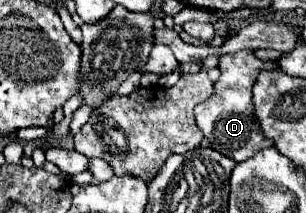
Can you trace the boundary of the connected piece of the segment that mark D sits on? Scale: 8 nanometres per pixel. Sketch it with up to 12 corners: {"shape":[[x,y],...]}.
{"shape":[[227,53],[213,95],[195,107],[215,151],[239,163],[273,145],[251,103],[277,61]]}

